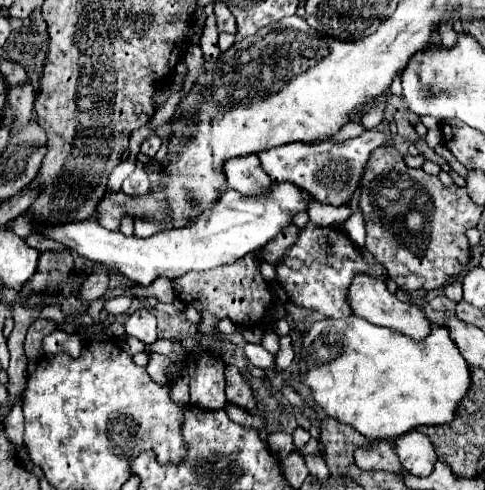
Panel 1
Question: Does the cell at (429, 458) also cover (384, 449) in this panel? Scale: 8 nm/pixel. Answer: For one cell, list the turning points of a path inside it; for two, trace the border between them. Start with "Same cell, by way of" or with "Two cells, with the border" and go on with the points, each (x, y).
Two cells, with the border (395, 439), (395, 450), (404, 469)

